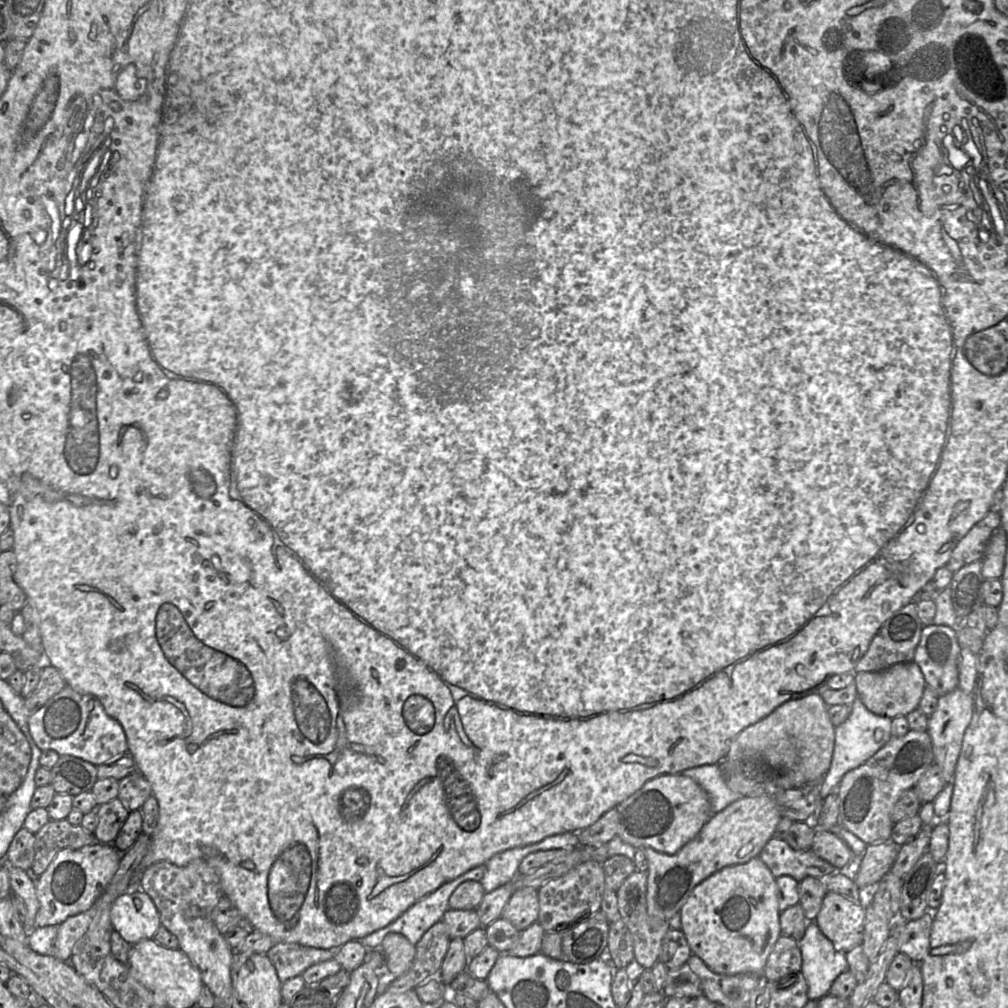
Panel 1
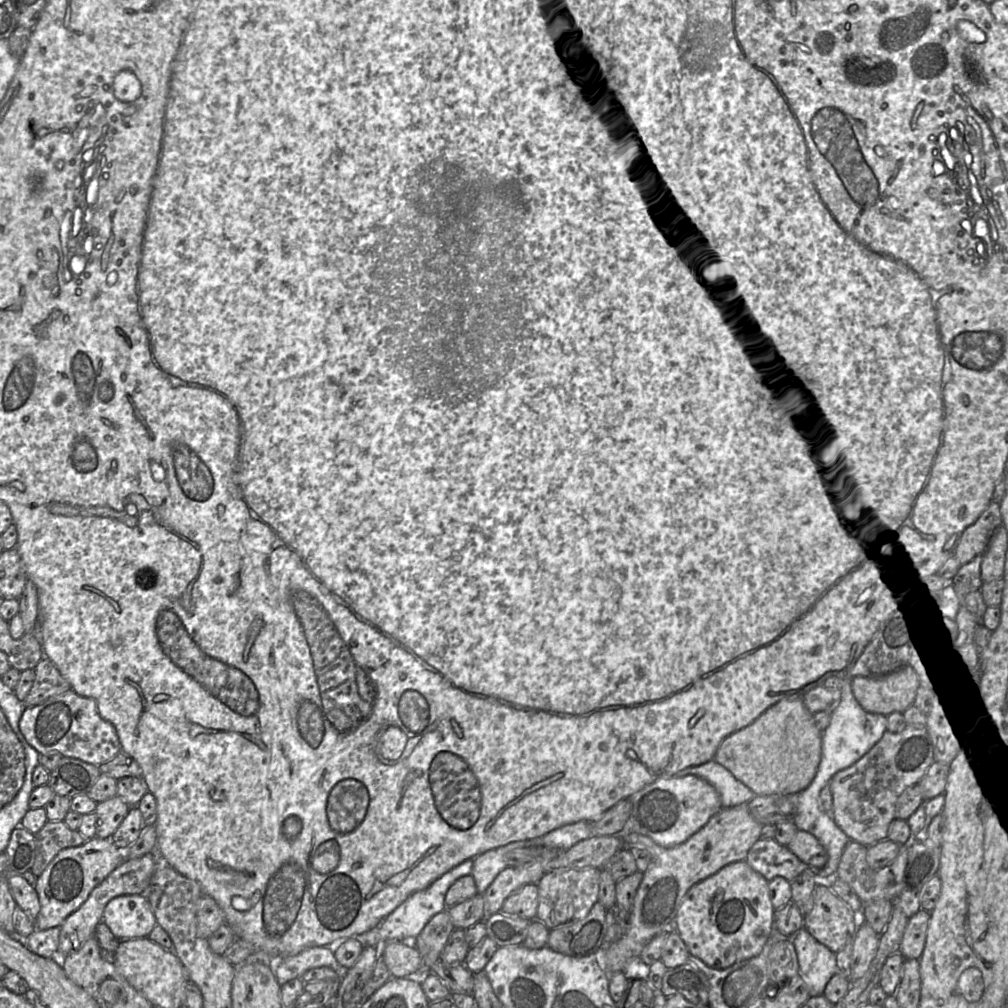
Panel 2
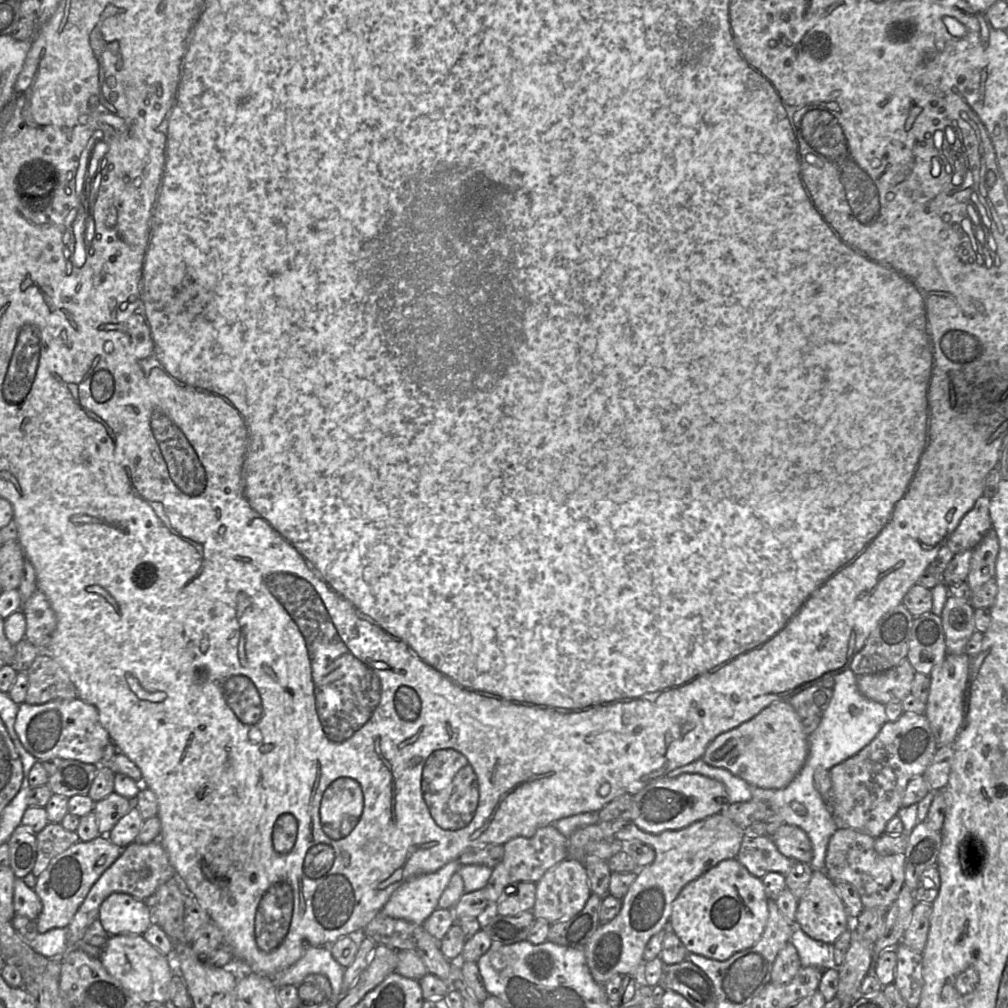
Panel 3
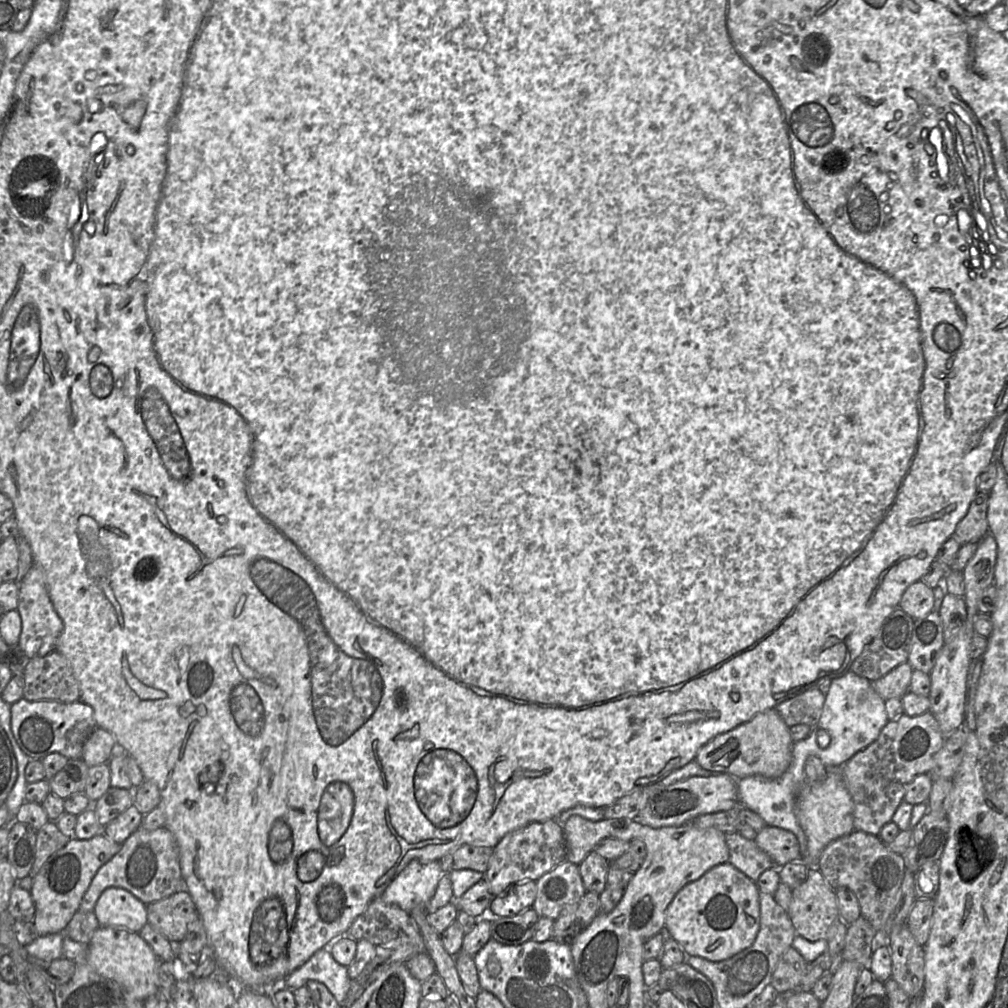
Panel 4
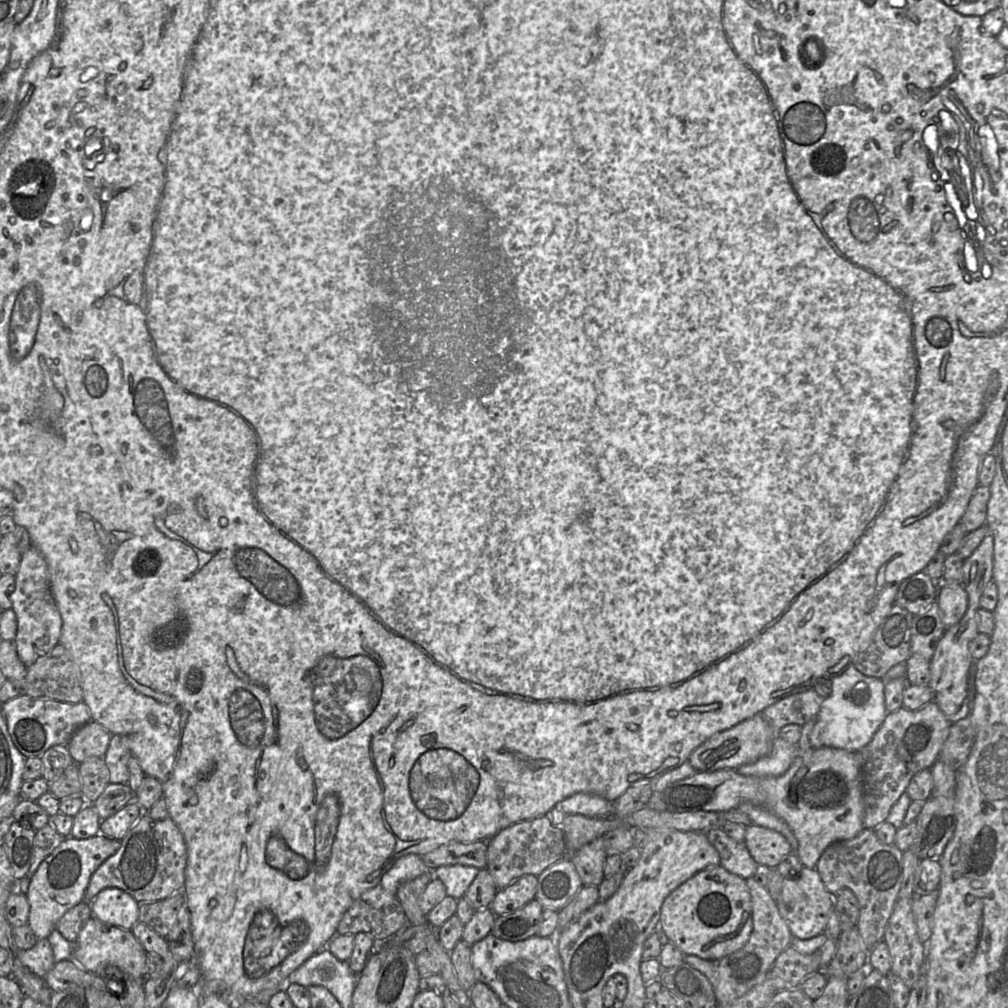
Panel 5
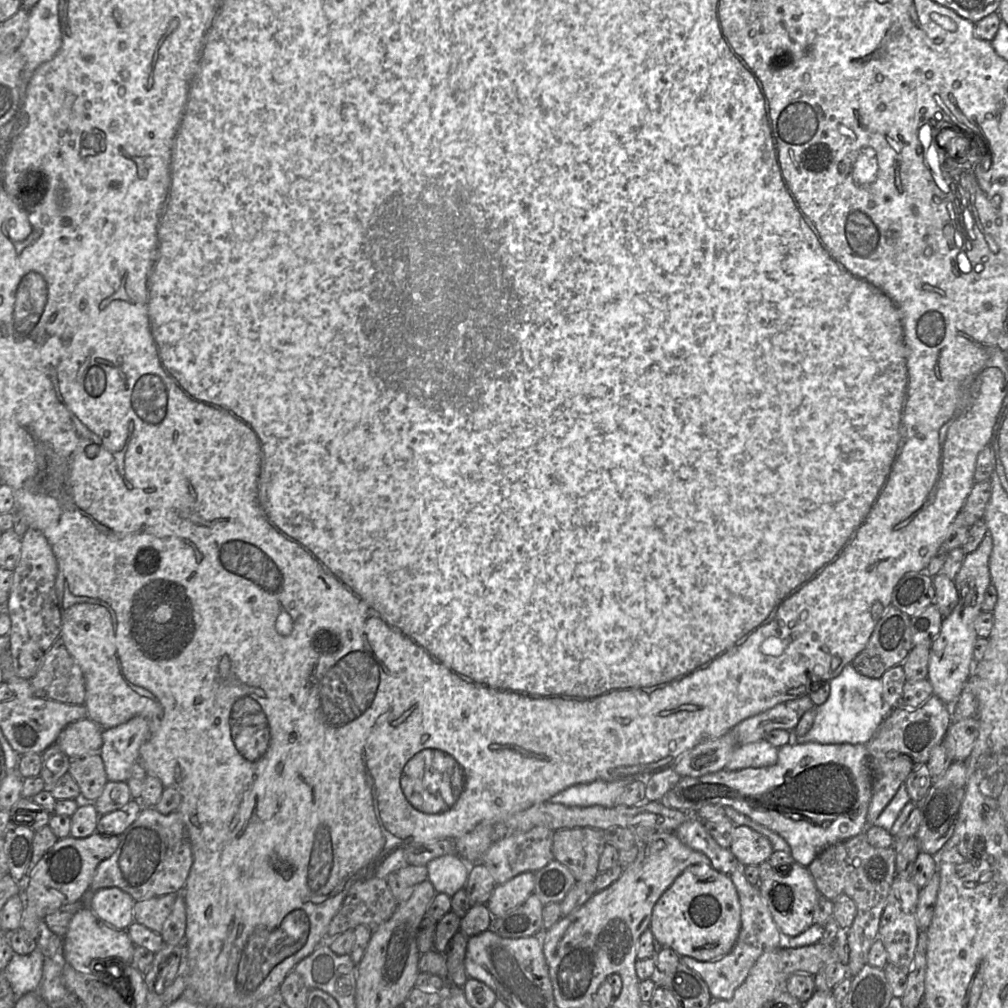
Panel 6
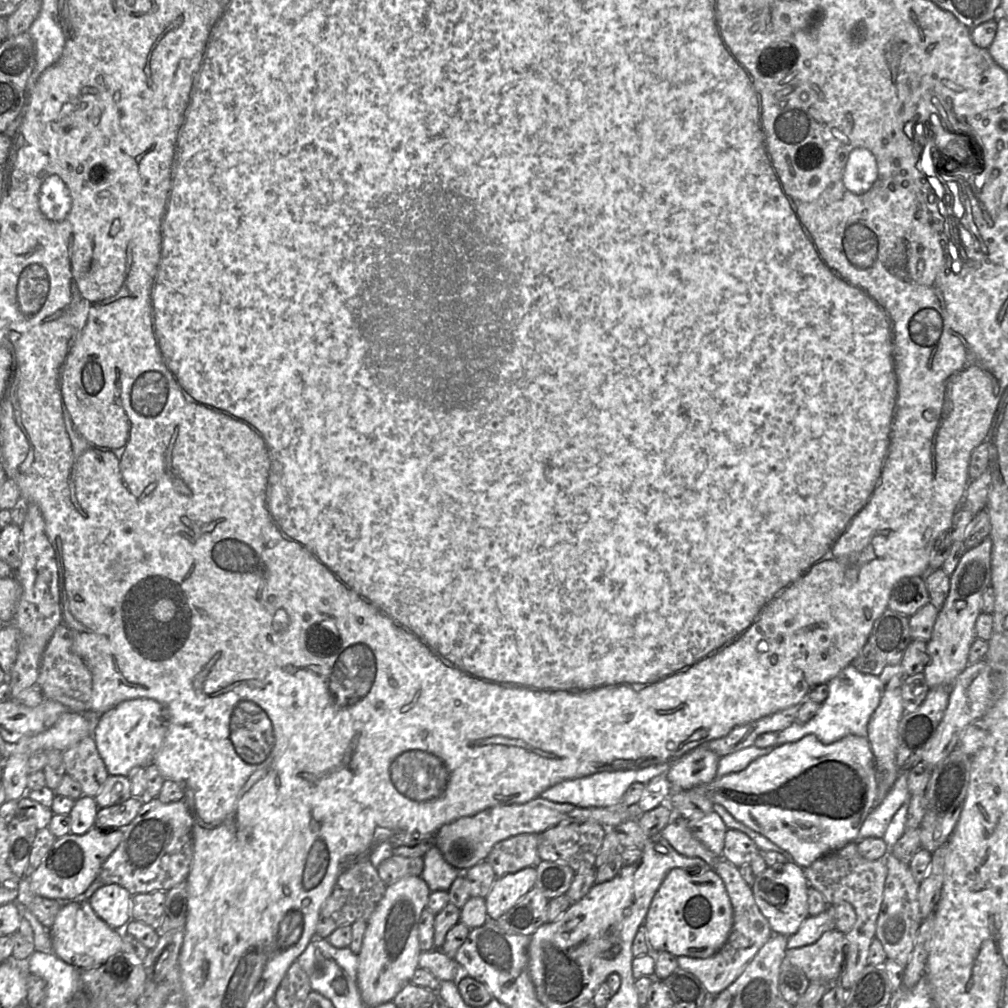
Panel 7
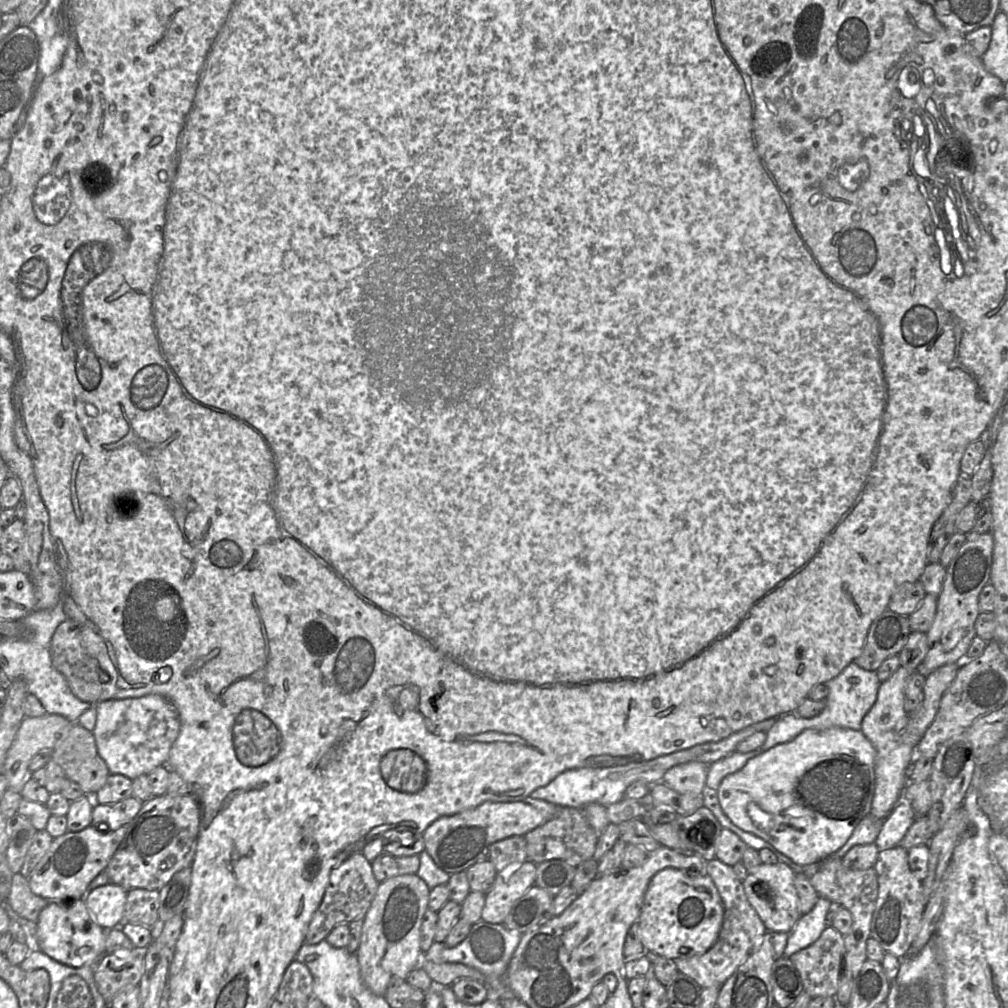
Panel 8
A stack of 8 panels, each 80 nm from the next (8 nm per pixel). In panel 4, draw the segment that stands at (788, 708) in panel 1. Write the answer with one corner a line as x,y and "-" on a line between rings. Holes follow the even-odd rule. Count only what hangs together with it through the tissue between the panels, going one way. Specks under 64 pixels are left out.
770,708
737,727
716,735
698,750
694,760
705,770
727,773
736,779
747,776
777,778
790,766
794,743
790,727
775,708

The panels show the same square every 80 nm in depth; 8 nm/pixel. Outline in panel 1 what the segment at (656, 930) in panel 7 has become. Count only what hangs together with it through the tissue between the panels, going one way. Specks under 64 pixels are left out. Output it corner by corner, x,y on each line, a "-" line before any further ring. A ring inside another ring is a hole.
755,857
748,862
727,866
700,882
691,892
685,904
681,907
681,931
685,935
688,945
693,955
698,956
703,962
715,973
722,975
736,975
741,973
752,973
763,976
764,968
776,941
782,935
778,907
776,878
773,876
766,864
759,858

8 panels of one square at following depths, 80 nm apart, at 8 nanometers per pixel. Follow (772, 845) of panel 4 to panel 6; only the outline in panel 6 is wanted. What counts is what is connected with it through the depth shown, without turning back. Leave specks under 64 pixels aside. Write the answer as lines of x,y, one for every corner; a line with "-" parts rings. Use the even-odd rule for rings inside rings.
735,826
729,847
743,865
760,865
774,852
769,839
748,826

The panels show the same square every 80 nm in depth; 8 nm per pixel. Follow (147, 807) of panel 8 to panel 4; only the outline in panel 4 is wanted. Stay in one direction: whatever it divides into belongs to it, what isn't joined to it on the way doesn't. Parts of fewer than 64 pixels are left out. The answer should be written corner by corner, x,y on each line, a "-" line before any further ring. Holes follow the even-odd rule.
141,826
122,843
121,849
102,865
85,892
79,910
94,911
102,892
109,887
121,887
146,905
167,898
183,887
183,878
176,841
166,827
146,830

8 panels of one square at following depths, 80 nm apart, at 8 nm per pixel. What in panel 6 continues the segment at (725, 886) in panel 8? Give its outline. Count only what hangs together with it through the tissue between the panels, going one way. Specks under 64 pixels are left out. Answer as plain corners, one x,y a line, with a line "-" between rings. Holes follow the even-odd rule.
739,864
729,874
741,905
741,928
732,950
724,957
715,961
698,961
689,956
680,956
680,963
697,972
706,982
711,997
714,1000
730,1000
735,990
745,981
750,969
763,953
784,947
784,936
774,922
758,887
751,885
747,881
743,873
744,866

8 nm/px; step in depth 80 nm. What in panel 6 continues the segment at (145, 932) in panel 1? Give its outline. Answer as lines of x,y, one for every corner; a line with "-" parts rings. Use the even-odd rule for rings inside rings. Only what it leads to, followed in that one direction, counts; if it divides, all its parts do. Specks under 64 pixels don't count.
118,887
103,888
93,893
89,907
103,922
118,930
127,930
134,922
133,897

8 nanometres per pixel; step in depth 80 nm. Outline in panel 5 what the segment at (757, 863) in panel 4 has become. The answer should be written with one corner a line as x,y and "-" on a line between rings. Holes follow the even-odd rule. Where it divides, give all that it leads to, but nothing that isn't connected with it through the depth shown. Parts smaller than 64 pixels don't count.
710,829
705,834
719,853
720,866
743,879
753,877
758,864
744,842
730,838
722,829

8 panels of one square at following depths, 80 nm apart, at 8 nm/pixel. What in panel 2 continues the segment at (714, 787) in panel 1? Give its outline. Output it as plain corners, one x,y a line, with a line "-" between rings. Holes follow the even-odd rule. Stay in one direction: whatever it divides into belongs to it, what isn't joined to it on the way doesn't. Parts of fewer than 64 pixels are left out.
715,760
687,767
674,776
686,775
698,776
713,785
719,793
722,808
746,804
755,796
748,786

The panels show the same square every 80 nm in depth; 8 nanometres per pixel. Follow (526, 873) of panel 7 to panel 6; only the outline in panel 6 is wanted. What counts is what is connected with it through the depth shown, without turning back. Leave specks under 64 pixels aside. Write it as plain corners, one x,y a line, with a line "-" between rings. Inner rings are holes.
523,872
503,884
497,884
486,905
493,917
501,917
520,906
534,893
535,873

